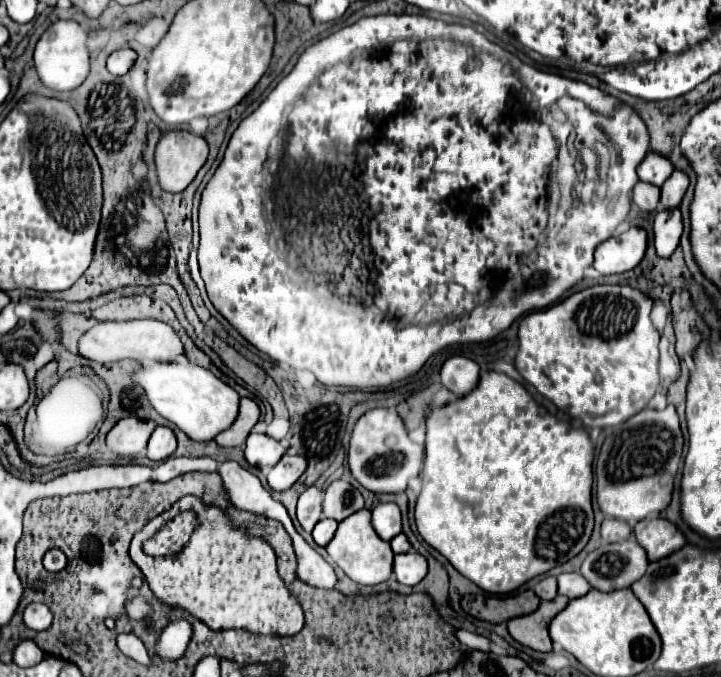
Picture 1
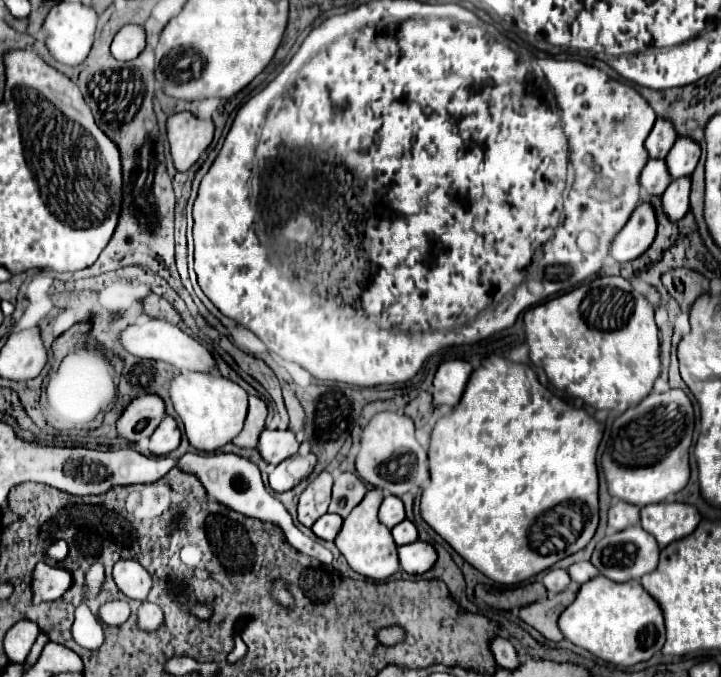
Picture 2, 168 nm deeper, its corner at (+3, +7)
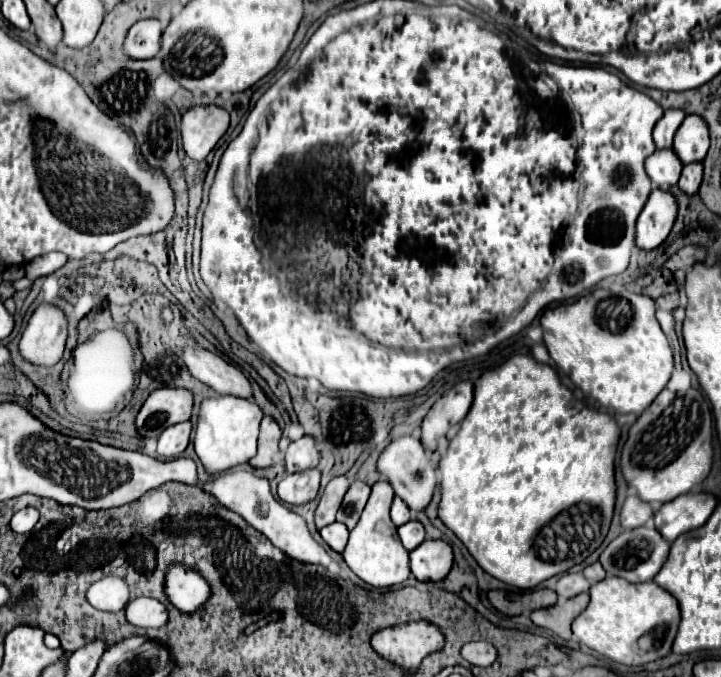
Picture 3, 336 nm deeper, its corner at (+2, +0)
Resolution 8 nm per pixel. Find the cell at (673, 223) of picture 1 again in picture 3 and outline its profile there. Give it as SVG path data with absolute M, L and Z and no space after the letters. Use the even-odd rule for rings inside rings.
M702 162L700 164L688 164L688 166L682 168L682 176L680 176L678 186L688 194L696 194L698 186L702 182L702 174L704 174Z

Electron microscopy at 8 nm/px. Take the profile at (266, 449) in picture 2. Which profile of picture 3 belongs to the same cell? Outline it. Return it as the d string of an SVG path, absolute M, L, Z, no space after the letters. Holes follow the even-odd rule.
M304 436L288 446L284 452L284 462L288 472L302 472L316 468L320 462L320 452L316 450L316 442L312 436Z

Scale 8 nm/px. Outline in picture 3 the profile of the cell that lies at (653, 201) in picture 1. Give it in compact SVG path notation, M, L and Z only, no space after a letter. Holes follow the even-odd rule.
M666 148L666 152L654 152L646 158L646 172L650 180L660 188L670 188L678 182L682 172L682 162L674 156L674 148Z

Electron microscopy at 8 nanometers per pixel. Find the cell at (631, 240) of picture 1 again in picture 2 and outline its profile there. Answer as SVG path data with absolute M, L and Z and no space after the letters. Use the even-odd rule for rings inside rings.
M641 203L625 223L621 233L617 233L617 237L613 239L609 255L617 263L633 261L649 249L649 245L655 239L655 229L657 221L653 207L649 203Z

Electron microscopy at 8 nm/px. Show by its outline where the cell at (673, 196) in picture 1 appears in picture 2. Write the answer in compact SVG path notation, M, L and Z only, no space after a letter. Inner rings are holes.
M679 137L665 159L671 179L689 177L697 167L699 155L701 155L701 147L697 143L693 143L691 139Z

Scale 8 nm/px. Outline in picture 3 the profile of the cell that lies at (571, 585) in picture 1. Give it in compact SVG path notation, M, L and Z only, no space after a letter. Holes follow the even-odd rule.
M594 562L594 564L590 564L590 566L584 568L584 576L594 584L594 582L600 582L602 578L606 578L606 572L604 572L604 568L602 568L600 562Z

